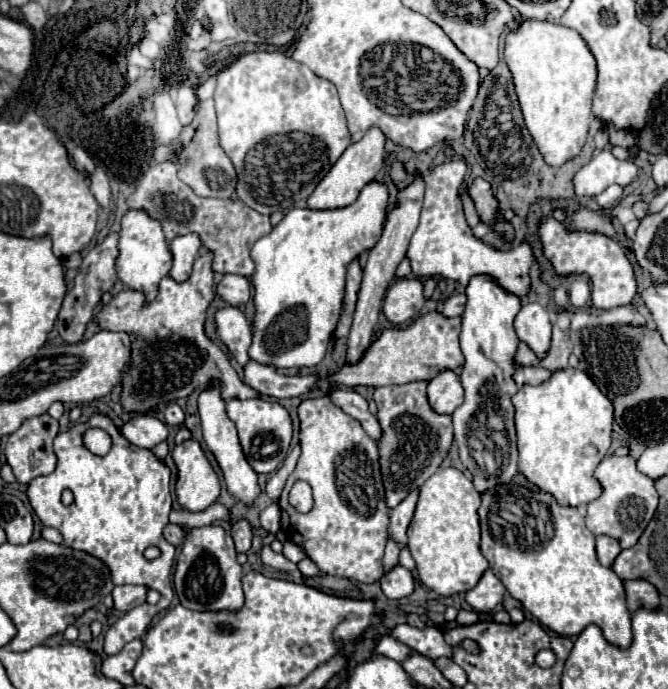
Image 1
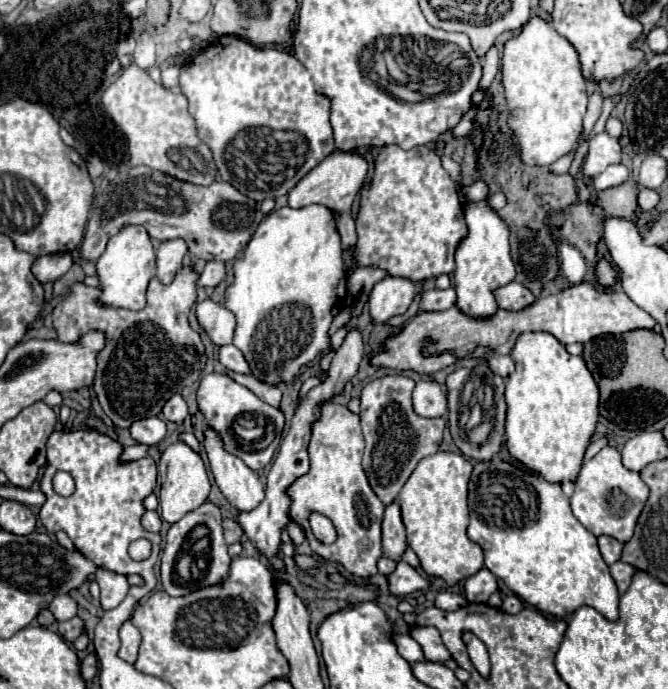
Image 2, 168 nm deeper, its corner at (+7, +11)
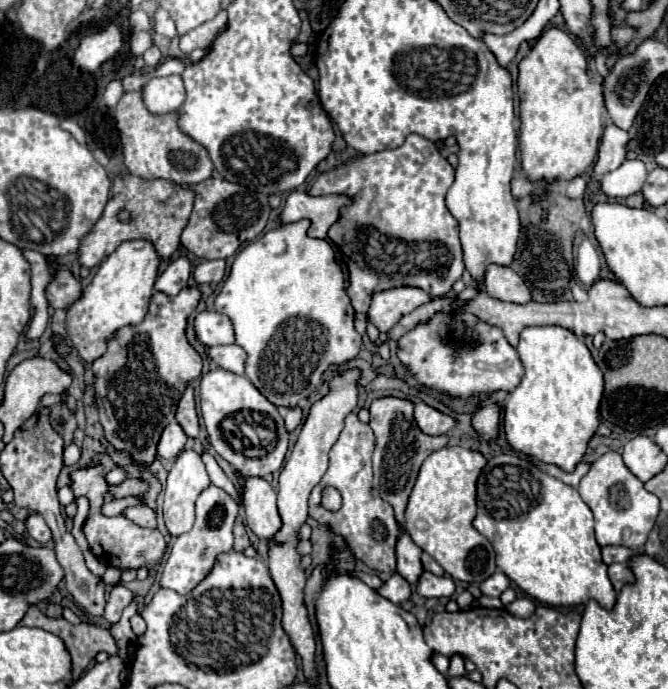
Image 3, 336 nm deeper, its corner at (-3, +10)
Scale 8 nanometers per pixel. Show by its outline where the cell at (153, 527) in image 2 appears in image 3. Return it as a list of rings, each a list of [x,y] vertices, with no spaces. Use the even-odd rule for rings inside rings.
[[[136,505],[136,507],[126,507],[122,511],[122,515],[130,521],[134,521],[136,525],[140,527],[150,527],[150,529],[156,529],[156,513],[146,507],[146,505]]]

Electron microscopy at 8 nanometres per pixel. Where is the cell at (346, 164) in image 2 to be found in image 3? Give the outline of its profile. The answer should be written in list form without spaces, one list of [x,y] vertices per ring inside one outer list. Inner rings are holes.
[[[292,191],[280,213],[280,223],[288,225],[300,219],[308,219],[310,229],[306,235],[314,239],[326,239],[326,231],[334,221],[338,221],[338,209],[342,209],[342,205],[346,205],[346,197],[310,197],[302,191]]]

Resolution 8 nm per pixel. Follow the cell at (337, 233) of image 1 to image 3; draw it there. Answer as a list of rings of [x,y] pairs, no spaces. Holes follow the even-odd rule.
[[[308,221],[280,225],[264,233],[258,241],[248,243],[238,251],[230,275],[214,299],[214,309],[230,317],[234,325],[236,345],[246,351],[246,377],[254,387],[276,407],[298,407],[302,399],[318,393],[322,373],[330,365],[352,361],[362,345],[362,335],[354,329],[354,309],[344,289],[344,275],[334,261],[334,251],[328,241],[306,237]]]

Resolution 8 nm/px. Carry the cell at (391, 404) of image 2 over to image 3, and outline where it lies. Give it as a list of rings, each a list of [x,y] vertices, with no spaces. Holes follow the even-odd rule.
[[[384,397],[384,399],[376,399],[370,405],[370,427],[374,431],[376,437],[376,449],[374,449],[374,487],[378,491],[378,495],[388,501],[394,507],[396,513],[396,521],[400,525],[400,529],[404,529],[404,509],[410,497],[410,491],[414,487],[418,469],[422,465],[422,461],[442,449],[442,445],[448,443],[448,437],[426,437],[418,425],[414,425],[414,403],[406,401],[406,399],[396,399],[396,397]]]

